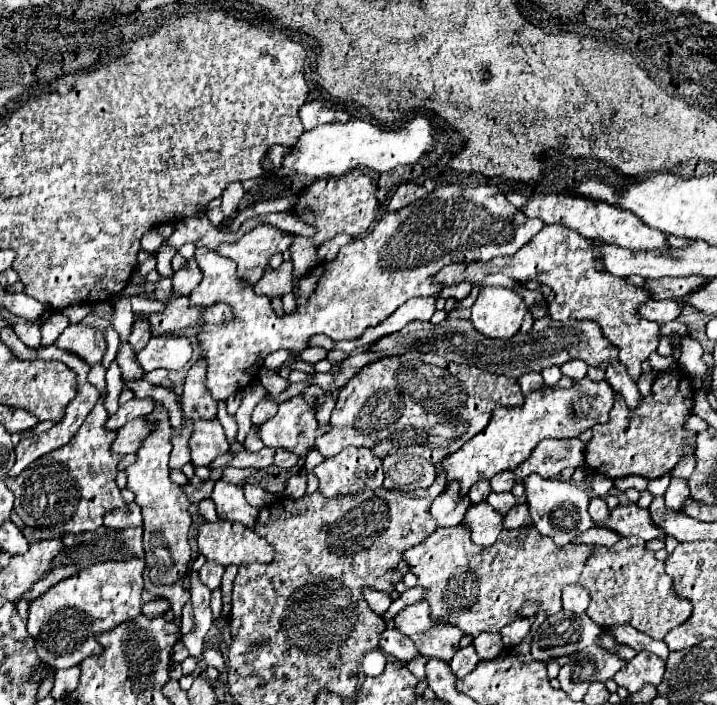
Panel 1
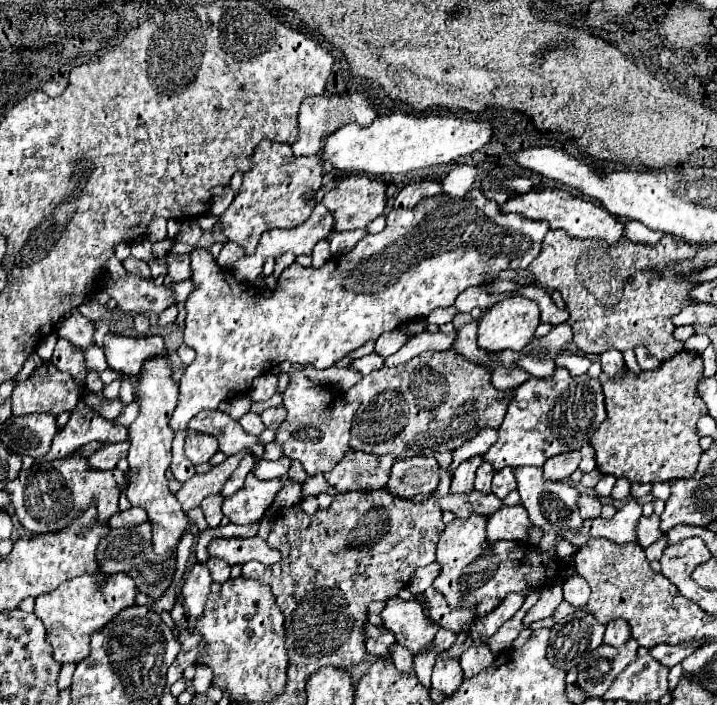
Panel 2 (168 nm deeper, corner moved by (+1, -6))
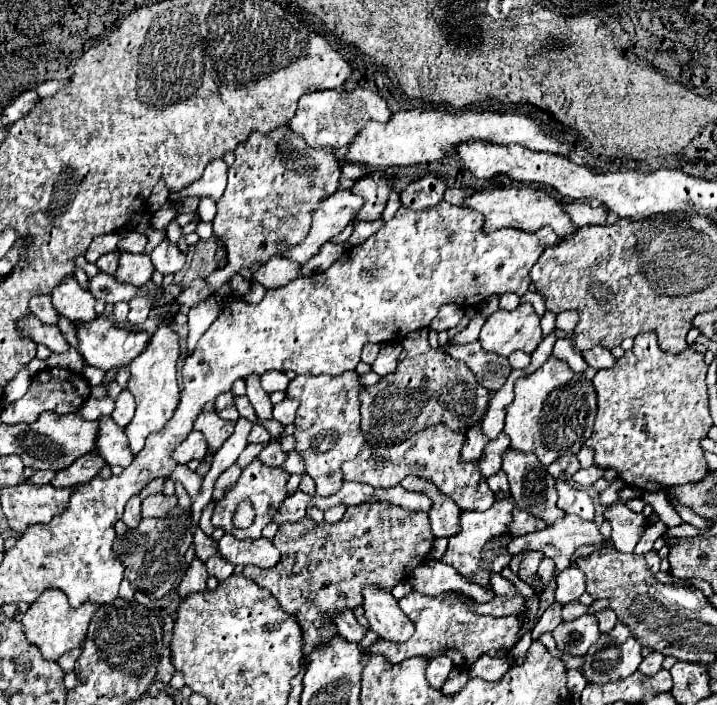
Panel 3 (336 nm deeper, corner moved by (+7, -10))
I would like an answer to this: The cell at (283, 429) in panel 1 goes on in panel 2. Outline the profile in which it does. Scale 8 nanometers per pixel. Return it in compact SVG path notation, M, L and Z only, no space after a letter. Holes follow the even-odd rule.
M303 372L291 376L291 382L283 394L283 406L287 418L275 434L275 442L281 444L283 456L299 460L309 476L331 470L349 452L349 428L359 404L345 404L343 394L337 388L313 384Z

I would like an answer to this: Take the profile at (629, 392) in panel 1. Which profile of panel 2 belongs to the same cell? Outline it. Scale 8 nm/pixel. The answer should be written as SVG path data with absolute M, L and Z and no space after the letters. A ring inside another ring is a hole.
M607 350L607 352L603 352L603 354L599 356L599 362L601 362L601 366L603 366L603 372L605 372L607 376L611 376L611 378L621 376L621 374L627 372L625 362L623 362L623 354L621 354L619 350L611 350L611 352Z

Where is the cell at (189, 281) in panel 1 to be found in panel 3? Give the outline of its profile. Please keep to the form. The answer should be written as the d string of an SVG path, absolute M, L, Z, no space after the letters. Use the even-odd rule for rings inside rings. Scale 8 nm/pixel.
M165 234L163 242L151 252L151 262L161 274L177 274L185 266L185 252L177 244L171 244Z

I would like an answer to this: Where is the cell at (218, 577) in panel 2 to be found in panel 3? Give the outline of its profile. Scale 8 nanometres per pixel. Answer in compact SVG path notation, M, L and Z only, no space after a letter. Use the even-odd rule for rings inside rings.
M217 552L215 556L211 556L211 558L205 562L205 566L207 566L207 570L209 570L209 576L215 576L219 582L225 580L225 578L229 578L229 576L233 574L233 568L235 568L233 564L225 562L219 552Z

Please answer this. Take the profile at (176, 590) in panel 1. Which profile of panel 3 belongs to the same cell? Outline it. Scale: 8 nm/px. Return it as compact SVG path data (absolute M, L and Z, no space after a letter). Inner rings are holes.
M181 506L173 508L165 518L147 518L141 520L139 528L129 530L123 536L117 536L113 544L115 556L125 566L125 578L131 582L135 590L141 590L149 598L163 598L173 584L177 586L187 570L185 552L193 544L193 520L191 510L183 510Z

